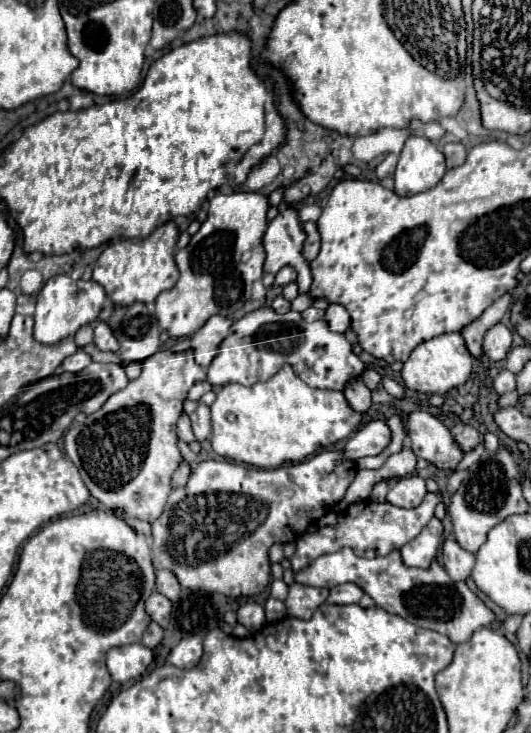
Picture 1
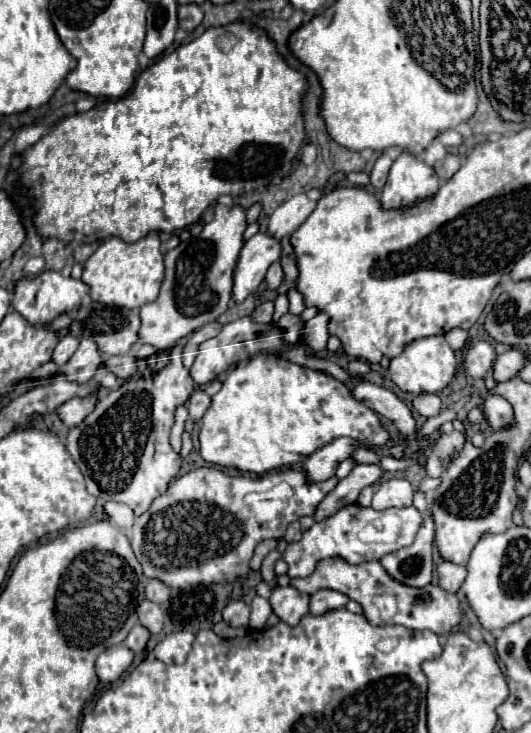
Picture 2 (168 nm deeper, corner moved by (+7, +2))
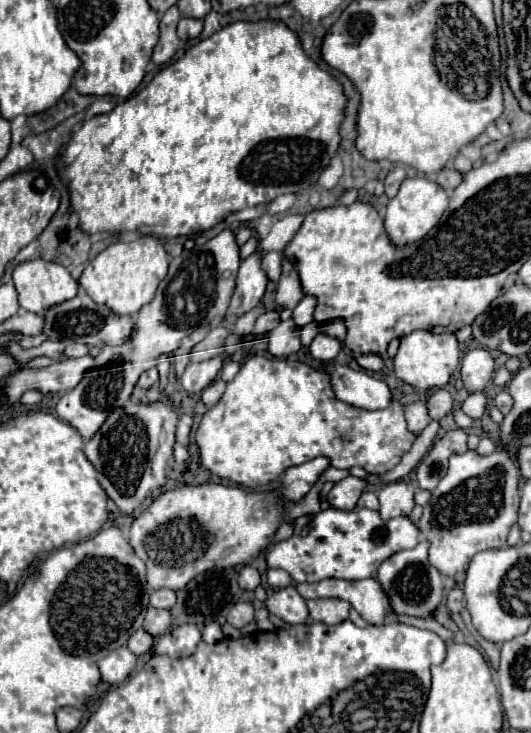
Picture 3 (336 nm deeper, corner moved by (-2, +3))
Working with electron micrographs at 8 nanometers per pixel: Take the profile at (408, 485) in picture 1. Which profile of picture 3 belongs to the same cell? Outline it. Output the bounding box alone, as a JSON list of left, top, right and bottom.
[379,482,415,520]

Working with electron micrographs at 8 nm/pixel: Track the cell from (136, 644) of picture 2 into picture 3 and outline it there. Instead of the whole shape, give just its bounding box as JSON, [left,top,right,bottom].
[127,628,153,654]

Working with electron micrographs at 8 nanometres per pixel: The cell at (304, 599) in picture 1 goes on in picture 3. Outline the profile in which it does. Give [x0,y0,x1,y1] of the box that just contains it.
[265,586,309,624]

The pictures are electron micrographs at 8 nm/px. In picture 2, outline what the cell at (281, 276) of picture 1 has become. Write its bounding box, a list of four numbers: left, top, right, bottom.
[266,261,284,289]

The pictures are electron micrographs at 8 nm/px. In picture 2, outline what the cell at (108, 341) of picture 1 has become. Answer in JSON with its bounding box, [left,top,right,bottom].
[58,339,102,381]

